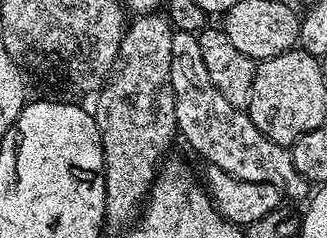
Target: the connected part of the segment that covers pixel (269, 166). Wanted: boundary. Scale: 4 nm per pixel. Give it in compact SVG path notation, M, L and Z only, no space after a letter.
M173 31L170 54L170 82L174 86L176 126L182 140L184 136L185 142L202 159L209 160L207 163L211 167L220 168L234 178L242 178L246 182L266 182L285 197L307 197L310 182L298 174L298 170L294 170L291 151L285 145L266 138L266 134L254 126L247 111L230 106L214 82L210 82L210 74L206 74L206 62L202 62L199 35Z

